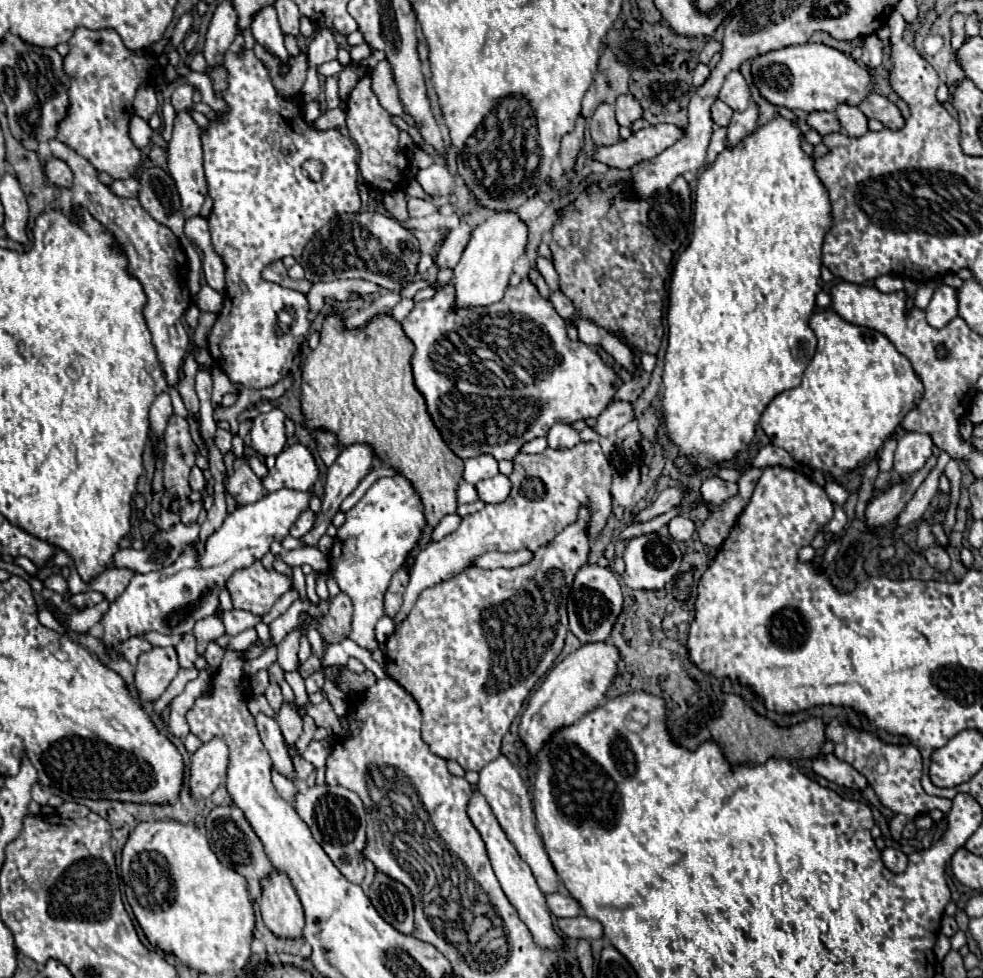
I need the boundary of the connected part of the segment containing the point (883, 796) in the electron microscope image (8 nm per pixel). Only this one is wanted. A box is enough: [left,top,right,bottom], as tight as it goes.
[826,719,952,841]

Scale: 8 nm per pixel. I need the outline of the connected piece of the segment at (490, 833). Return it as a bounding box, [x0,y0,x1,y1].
[468,791,564,949]

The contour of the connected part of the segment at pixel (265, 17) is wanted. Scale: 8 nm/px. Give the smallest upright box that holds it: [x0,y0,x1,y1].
[250,5,288,59]

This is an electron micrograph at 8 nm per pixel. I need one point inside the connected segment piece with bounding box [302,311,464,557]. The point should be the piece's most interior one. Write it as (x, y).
(359, 382)

